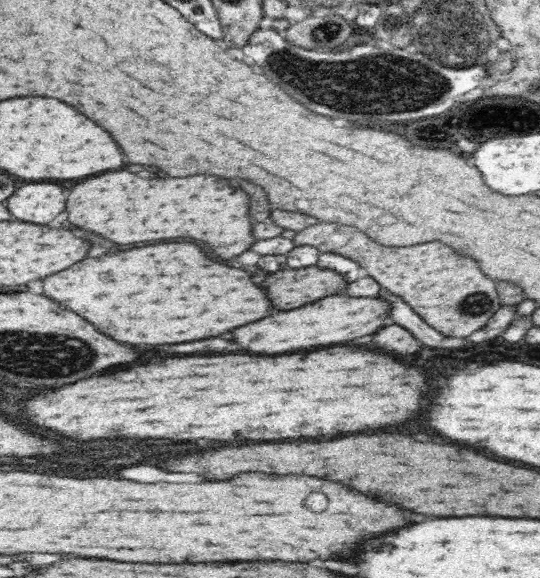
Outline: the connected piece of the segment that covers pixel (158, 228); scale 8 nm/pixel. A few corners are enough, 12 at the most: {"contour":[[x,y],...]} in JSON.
{"contour":[[112,171],[72,187],[72,225],[118,245],[254,244],[244,191],[214,175]]}

